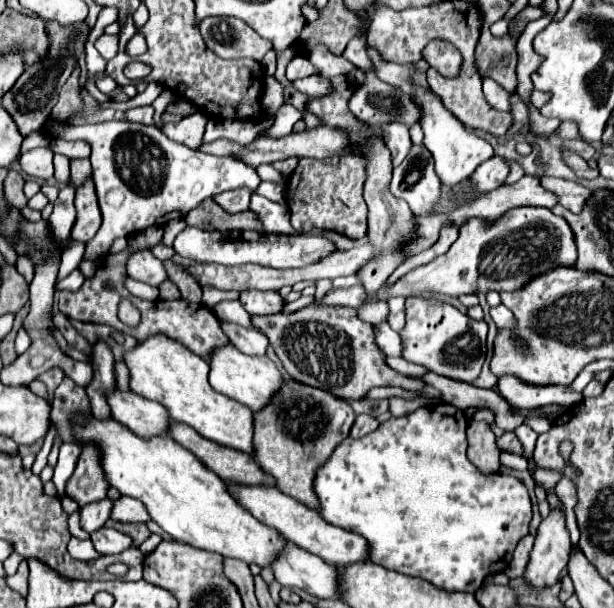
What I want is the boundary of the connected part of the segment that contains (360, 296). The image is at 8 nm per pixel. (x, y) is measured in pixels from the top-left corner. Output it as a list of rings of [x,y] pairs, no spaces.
[[[350,287],[350,289],[334,289],[330,291],[322,303],[314,303],[314,305],[346,305],[346,307],[360,307],[366,301],[366,291],[364,287]]]

